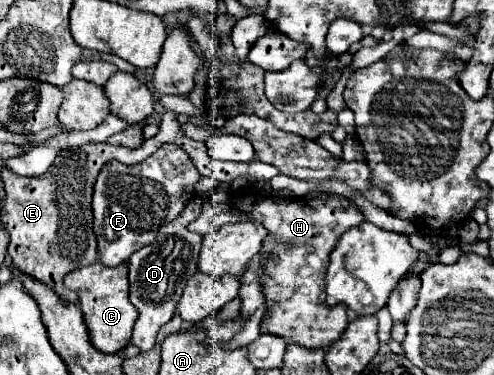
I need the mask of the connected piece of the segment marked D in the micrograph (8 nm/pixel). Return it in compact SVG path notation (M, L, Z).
M196 196L188 202L188 206L184 208L184 212L164 224L158 234L156 240L144 248L140 248L138 252L134 252L134 256L130 256L128 260L128 278L130 278L130 302L136 306L138 310L138 320L134 326L134 334L132 334L132 344L138 346L140 350L150 350L154 348L154 340L158 330L172 320L172 316L176 314L176 304L182 296L182 290L188 282L188 278L198 272L198 252L202 250L202 234L190 232L188 224L192 220L196 220L202 212L202 196Z

